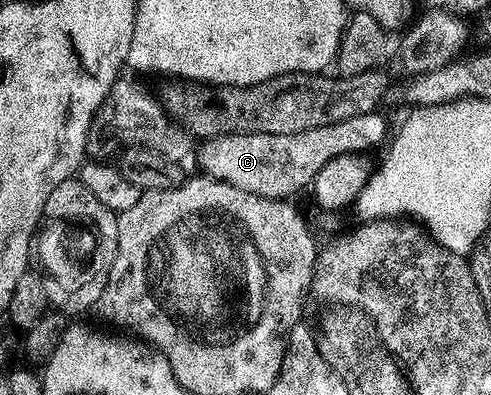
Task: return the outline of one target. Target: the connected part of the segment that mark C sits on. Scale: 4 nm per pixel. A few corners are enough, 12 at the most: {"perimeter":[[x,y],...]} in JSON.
{"perimeter":[[382,112],[297,135],[231,134],[197,151],[204,174],[286,200],[331,158],[382,148]]}

